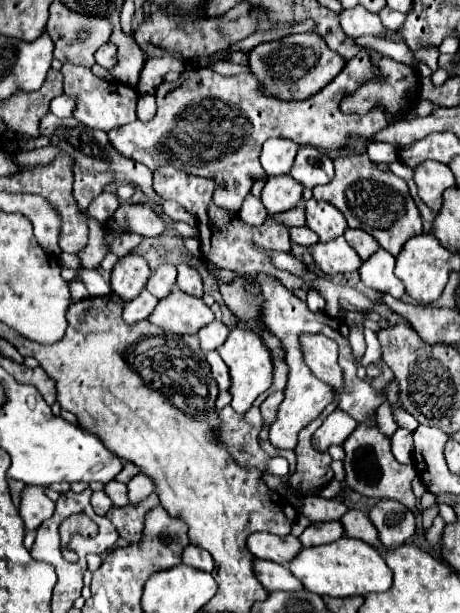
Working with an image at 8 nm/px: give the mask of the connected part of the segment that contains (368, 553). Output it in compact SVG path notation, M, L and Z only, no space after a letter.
M340 537L334 543L318 545L310 549L302 549L292 561L290 571L304 583L304 587L318 595L330 597L352 597L352 595L368 595L374 591L386 591L392 585L392 571L384 563L382 553L376 547L360 539Z

